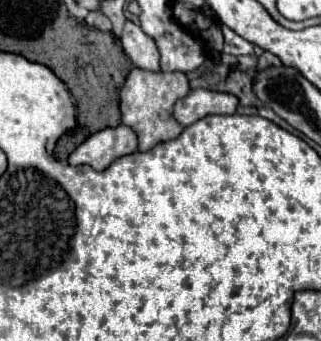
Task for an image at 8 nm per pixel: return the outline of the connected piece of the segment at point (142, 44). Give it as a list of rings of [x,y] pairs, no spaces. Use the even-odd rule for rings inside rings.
[[[125,21],[121,33],[121,45],[135,67],[147,71],[159,71],[159,49],[155,45],[155,39],[147,37],[147,33],[143,33],[139,25]]]

